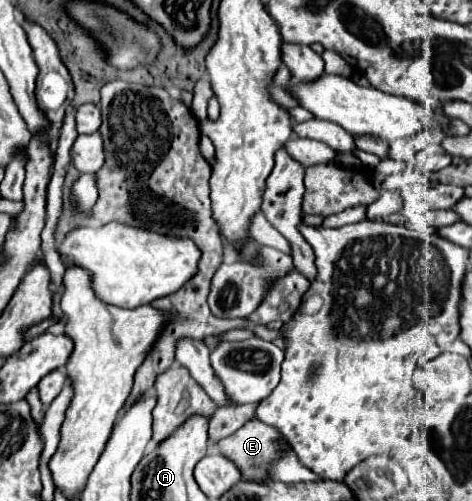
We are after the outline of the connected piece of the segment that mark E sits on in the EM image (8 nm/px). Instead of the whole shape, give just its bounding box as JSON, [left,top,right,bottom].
[219,418,281,482]

